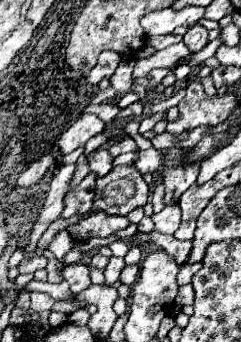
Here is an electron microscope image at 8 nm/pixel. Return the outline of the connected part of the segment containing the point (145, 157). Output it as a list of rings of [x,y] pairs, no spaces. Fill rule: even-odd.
[[[149,148],[149,150],[139,150],[139,156],[133,164],[141,174],[149,172],[149,174],[159,174],[161,168],[163,168],[163,154],[155,148]]]

